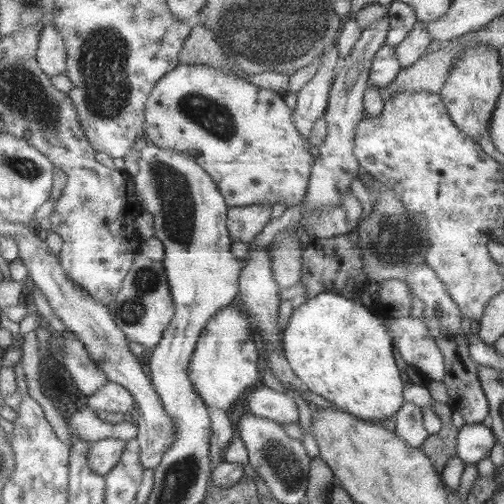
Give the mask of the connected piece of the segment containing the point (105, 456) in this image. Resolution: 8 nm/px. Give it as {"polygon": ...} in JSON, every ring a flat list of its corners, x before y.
{"polygon":[[106,438,94,442,89,449,89,465,92,470,96,474,108,477,125,453,125,443,127,440,119,438]]}

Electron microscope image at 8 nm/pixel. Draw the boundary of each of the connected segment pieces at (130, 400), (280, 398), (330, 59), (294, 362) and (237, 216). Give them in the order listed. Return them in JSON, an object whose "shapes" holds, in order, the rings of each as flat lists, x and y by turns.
{"shapes":[[[110,381,91,397,88,398,88,406,91,411,101,412,119,412,128,416,132,415,133,409,136,407,135,397,123,385]],[[261,386,251,392,247,402,242,402,247,412,262,418,269,418,283,424,297,424,297,402,291,394,275,392,269,386]],[[335,44,325,53,313,78,297,92,297,107,294,109,293,118,296,119,297,128,308,141,315,123,327,112,330,92,341,63,339,47]],[[323,292,293,310,283,335,285,356,297,377,309,386,309,391,334,403,339,409,361,420,373,422,394,420,406,404,403,392,407,385,395,358,394,339,375,309,363,306,358,300,345,298,342,294]],[[256,204,253,206,234,206,228,212,228,227,231,238,235,242,250,243,271,218,271,204]]]}

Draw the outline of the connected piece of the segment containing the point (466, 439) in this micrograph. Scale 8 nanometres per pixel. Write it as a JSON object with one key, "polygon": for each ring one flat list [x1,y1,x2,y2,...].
{"polygon":[[465,424,460,428,458,442,458,456,466,464,475,464,481,462,483,458,490,457,497,436,492,427,485,424]]}

